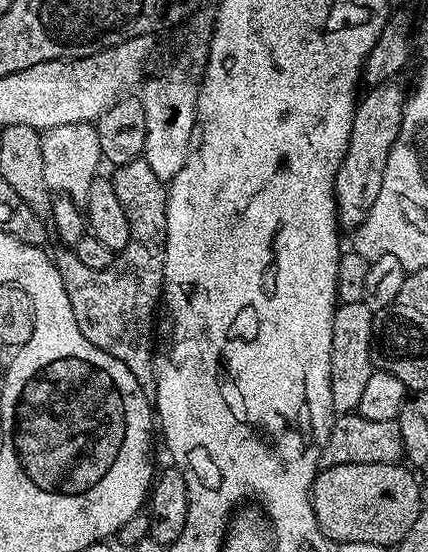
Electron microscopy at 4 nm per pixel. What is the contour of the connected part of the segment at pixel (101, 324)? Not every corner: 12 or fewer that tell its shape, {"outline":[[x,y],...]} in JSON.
{"outline":[[112,171],[129,239],[99,271],[55,254],[79,332],[154,393],[167,193]]}

